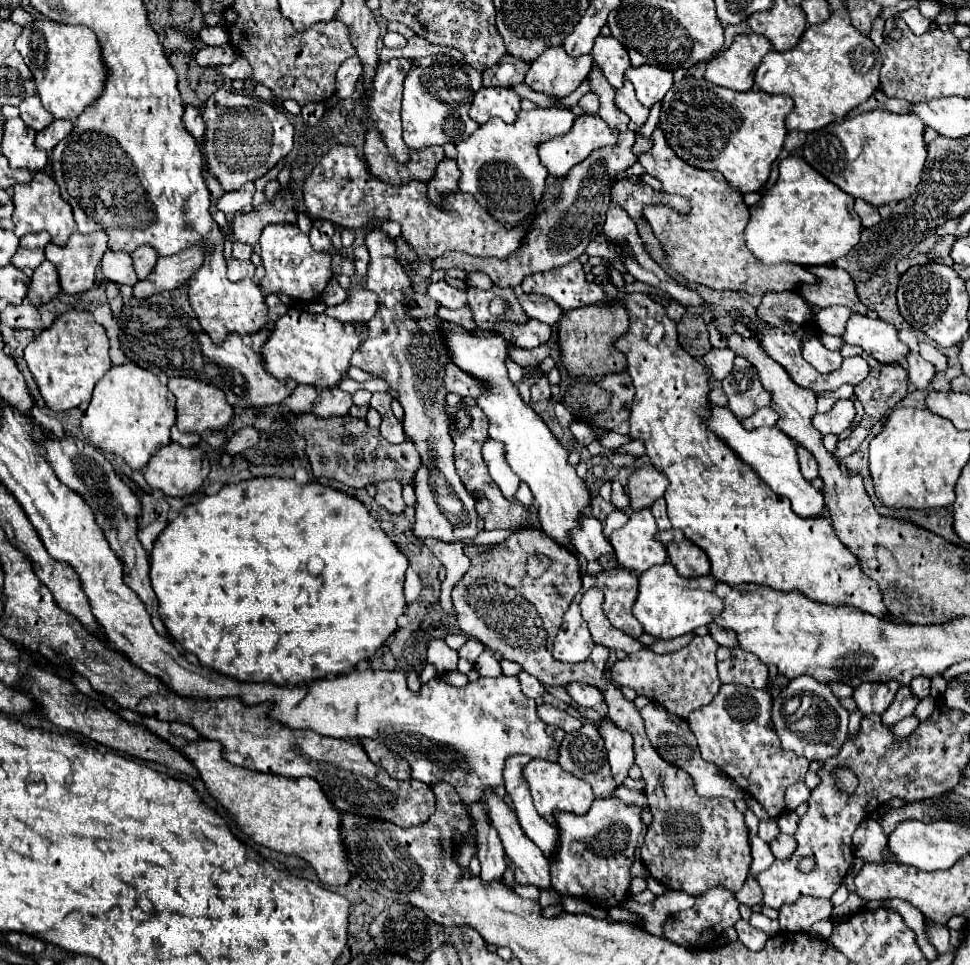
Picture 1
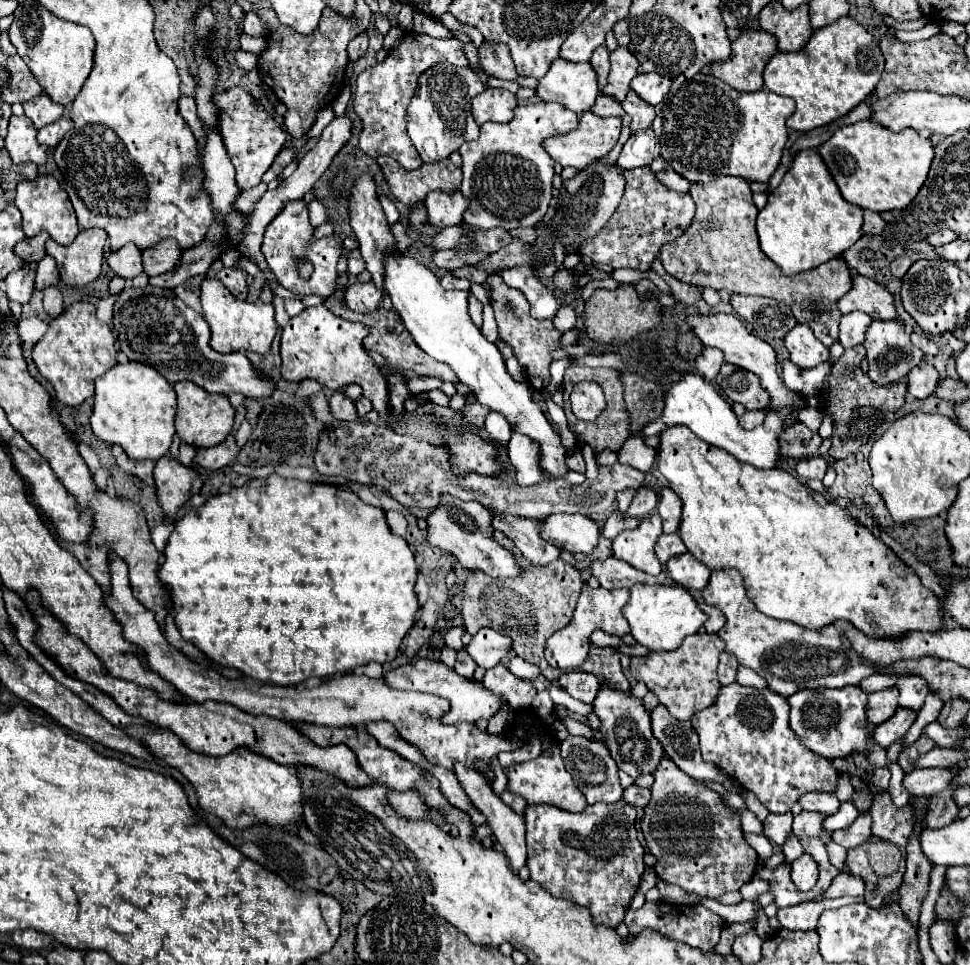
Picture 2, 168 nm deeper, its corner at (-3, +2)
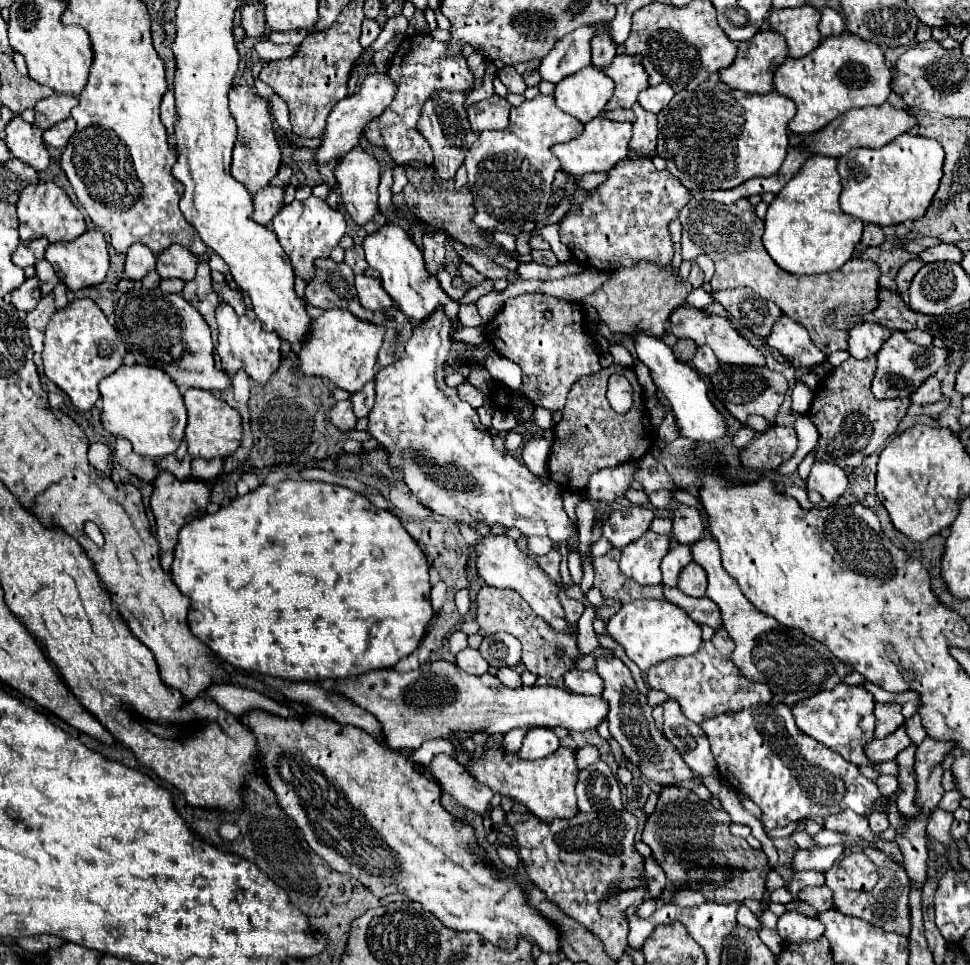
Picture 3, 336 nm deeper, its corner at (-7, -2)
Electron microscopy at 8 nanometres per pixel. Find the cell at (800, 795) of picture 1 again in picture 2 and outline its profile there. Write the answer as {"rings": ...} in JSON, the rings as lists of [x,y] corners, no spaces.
{"rings":[[[808,791],[800,797],[798,803],[804,811],[820,811],[820,813],[826,813],[826,815],[834,815],[840,807],[836,795],[824,793],[824,791]]]}

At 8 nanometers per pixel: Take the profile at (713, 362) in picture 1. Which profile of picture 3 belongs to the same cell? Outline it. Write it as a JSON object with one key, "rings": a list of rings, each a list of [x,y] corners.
{"rings":[[[702,345],[696,349],[696,355],[692,359],[694,363],[694,369],[700,373],[700,375],[712,375],[718,371],[720,367],[720,361],[718,357],[714,355],[714,351],[708,347],[708,345]]]}

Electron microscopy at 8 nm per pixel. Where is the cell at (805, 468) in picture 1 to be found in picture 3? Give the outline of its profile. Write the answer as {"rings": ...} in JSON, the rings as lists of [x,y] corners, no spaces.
{"rings":[[[814,463],[808,477],[808,491],[818,491],[826,503],[836,503],[848,485],[848,475],[844,469],[830,463]]]}

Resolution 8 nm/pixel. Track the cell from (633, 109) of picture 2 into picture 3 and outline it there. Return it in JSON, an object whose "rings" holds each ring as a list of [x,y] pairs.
{"rings":[[[638,103],[632,107],[636,115],[634,123],[634,135],[630,139],[630,149],[634,149],[640,155],[654,155],[656,153],[656,135],[658,135],[658,121],[656,115],[642,109]]]}

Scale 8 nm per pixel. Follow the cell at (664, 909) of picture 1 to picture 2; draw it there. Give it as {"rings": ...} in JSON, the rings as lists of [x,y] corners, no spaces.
{"rings":[[[702,897],[700,903],[704,907],[710,907],[712,911],[716,911],[720,917],[724,917],[728,923],[746,923],[750,919],[754,919],[754,903],[752,901],[740,901],[738,905],[722,905],[714,899]]]}

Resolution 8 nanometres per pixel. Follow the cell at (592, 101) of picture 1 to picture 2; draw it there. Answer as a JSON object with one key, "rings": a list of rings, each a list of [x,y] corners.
{"rings":[[[598,95],[596,97],[596,103],[594,107],[590,109],[594,115],[600,115],[600,117],[612,117],[612,115],[618,115],[618,117],[624,117],[624,109],[620,107],[620,103],[616,103],[612,97],[608,95]]]}

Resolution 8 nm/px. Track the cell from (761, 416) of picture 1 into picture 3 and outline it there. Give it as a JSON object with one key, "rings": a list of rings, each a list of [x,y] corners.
{"rings":[[[744,425],[744,427],[740,427],[740,429],[736,431],[736,435],[732,437],[732,445],[738,447],[738,449],[744,449],[752,439],[754,439],[754,431]]]}

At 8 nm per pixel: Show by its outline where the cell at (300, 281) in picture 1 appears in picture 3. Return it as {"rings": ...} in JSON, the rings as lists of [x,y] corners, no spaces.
{"rings":[[[308,197],[304,201],[292,201],[282,207],[282,211],[274,217],[272,229],[284,247],[286,255],[292,261],[294,271],[304,279],[312,279],[314,275],[314,259],[318,257],[328,257],[330,251],[340,243],[340,239],[346,233],[346,219],[338,209],[332,209],[324,199],[318,197]]]}

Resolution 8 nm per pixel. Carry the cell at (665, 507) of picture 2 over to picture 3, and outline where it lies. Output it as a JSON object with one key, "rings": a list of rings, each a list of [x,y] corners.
{"rings":[[[680,505],[674,509],[674,529],[672,533],[676,535],[678,543],[690,545],[696,539],[702,539],[704,533],[704,517],[698,509],[688,507],[688,505]]]}

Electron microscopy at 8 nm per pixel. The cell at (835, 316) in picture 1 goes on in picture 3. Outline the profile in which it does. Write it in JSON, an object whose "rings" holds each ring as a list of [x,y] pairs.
{"rings":[[[862,323],[856,325],[850,331],[850,355],[856,359],[866,359],[870,355],[876,355],[880,351],[880,347],[888,341],[888,337],[892,335],[892,331],[888,331],[886,327],[880,327],[876,323]]]}

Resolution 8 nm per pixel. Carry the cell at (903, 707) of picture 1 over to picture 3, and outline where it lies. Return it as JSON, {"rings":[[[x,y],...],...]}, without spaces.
{"rings":[[[900,727],[898,731],[894,731],[892,735],[888,735],[882,741],[868,741],[864,743],[864,753],[872,763],[884,763],[884,761],[892,761],[904,747],[908,747],[912,741],[906,735],[904,727]]]}

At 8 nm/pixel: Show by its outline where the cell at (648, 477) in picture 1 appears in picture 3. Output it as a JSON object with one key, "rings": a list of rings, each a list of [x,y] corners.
{"rings":[[[632,505],[630,515],[616,515],[616,511],[604,521],[602,525],[602,537],[610,541],[612,547],[624,549],[624,545],[640,539],[654,519],[652,509]]]}

